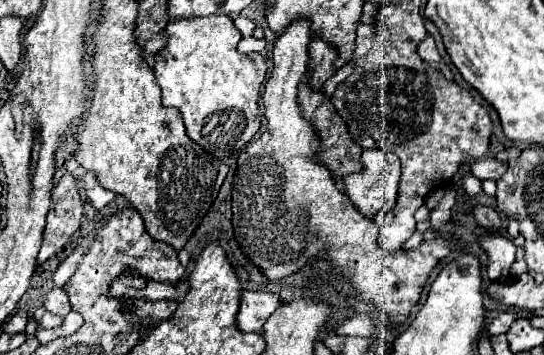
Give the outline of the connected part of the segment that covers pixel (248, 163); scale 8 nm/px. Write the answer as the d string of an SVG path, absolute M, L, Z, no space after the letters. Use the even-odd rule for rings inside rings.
M300 19L292 21L290 27L282 31L282 35L276 37L274 51L272 51L272 73L266 83L264 91L264 107L266 107L266 119L268 119L268 131L264 131L258 141L248 143L248 147L238 157L238 167L234 173L234 185L232 185L232 225L236 239L242 247L242 251L248 255L248 259L258 265L268 277L278 279L286 277L294 271L298 271L306 261L314 257L322 257L336 265L342 275L350 277L354 287L362 293L366 301L374 301L376 311L382 313L384 323L404 323L412 307L418 303L420 291L428 281L428 275L432 267L448 255L452 247L458 247L456 241L450 239L428 239L422 241L418 249L410 251L382 251L382 247L376 241L378 225L374 219L364 217L348 199L346 193L338 189L336 179L332 177L328 165L322 161L316 161L320 155L320 137L304 117L302 109L298 105L298 83L302 75L308 69L308 43L310 37L310 21Z

